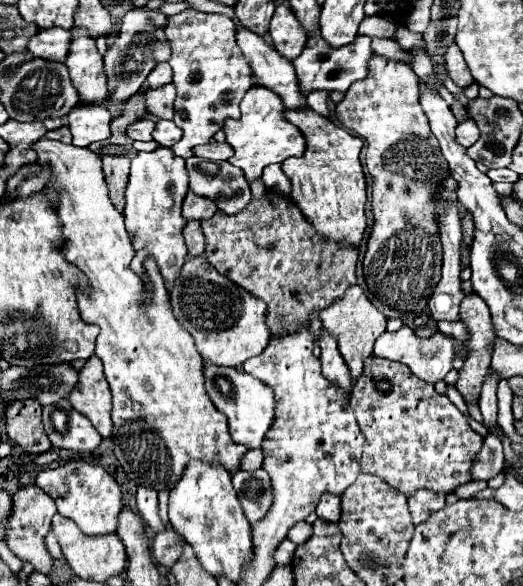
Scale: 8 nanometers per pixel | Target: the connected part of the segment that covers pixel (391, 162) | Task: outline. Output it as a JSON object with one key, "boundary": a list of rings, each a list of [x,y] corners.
{"boundary":[[[374,56],[370,60],[368,78],[362,82],[354,82],[348,88],[342,102],[336,104],[336,118],[344,128],[354,130],[360,138],[368,142],[366,150],[366,168],[372,176],[372,212],[374,226],[368,238],[368,250],[364,256],[364,278],[368,290],[388,308],[400,312],[422,312],[440,282],[442,270],[442,246],[436,210],[448,206],[442,198],[442,180],[450,176],[448,162],[444,160],[440,146],[428,126],[428,118],[418,102],[418,76],[404,62],[386,60],[382,56]]]}

